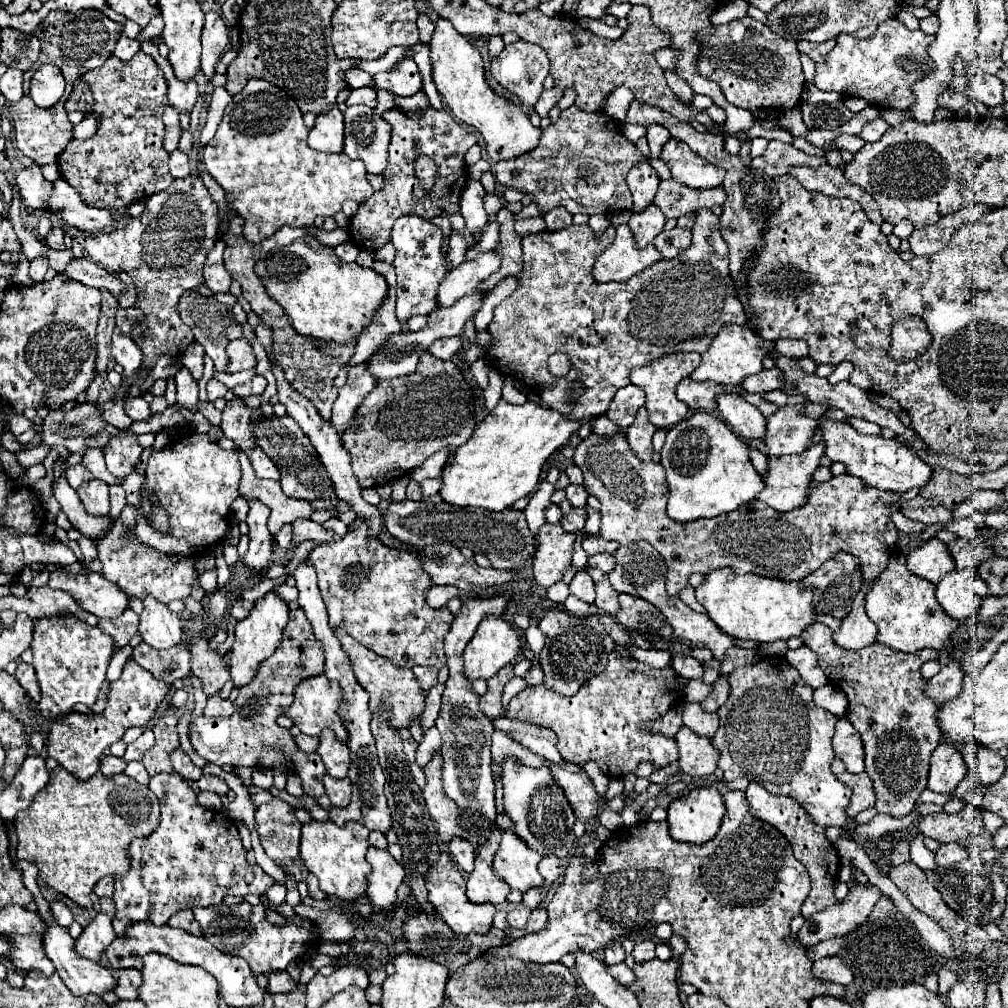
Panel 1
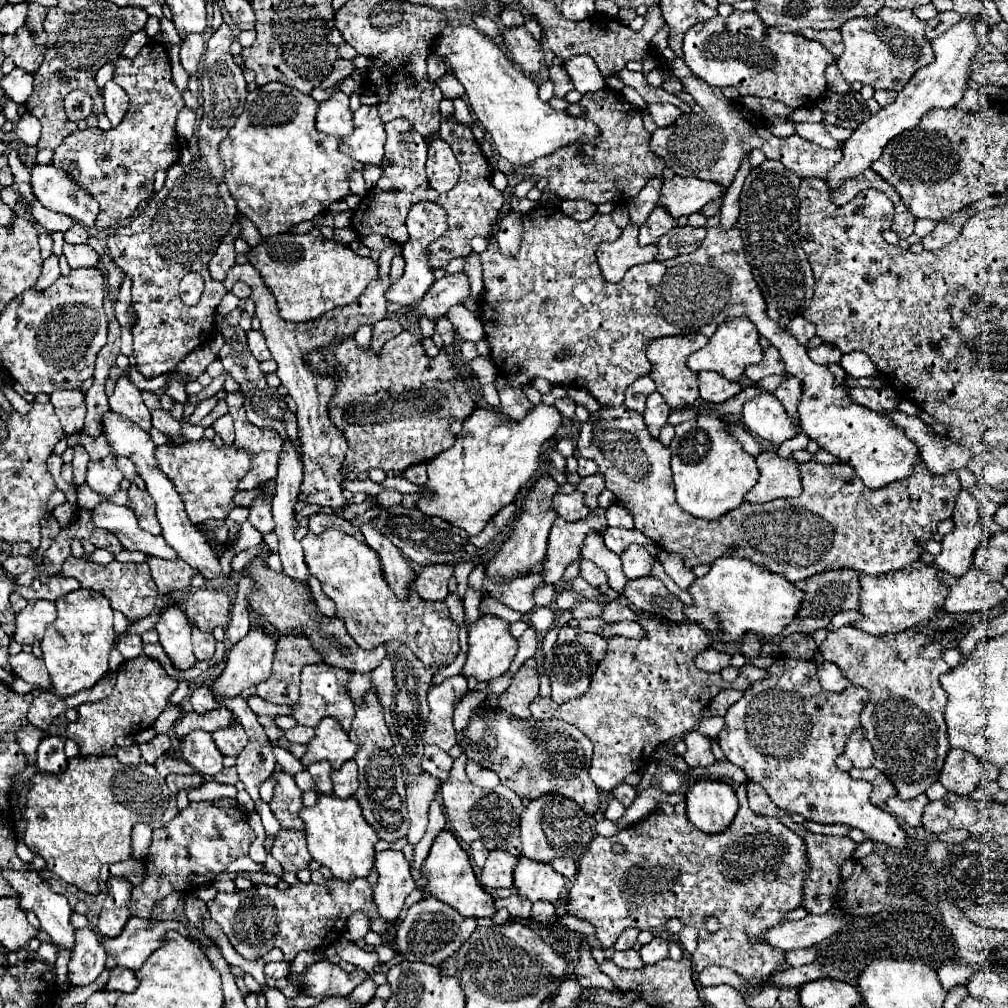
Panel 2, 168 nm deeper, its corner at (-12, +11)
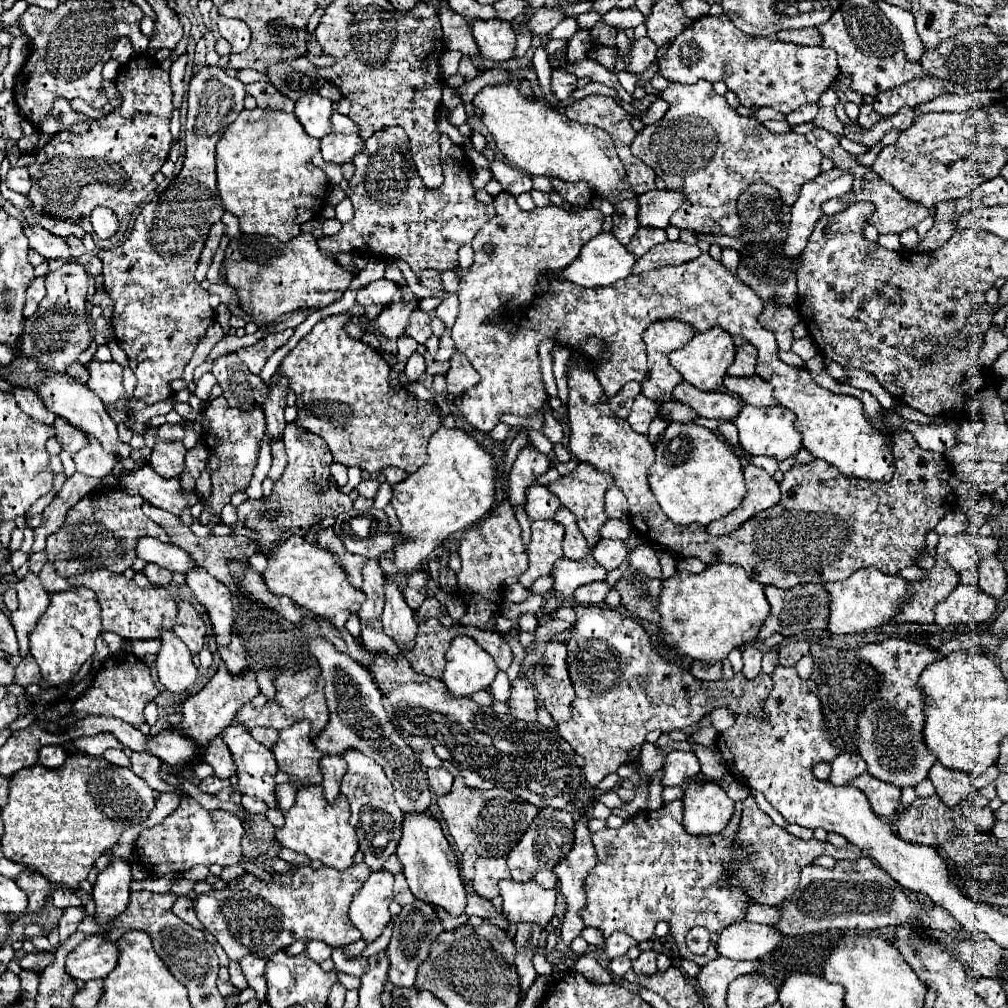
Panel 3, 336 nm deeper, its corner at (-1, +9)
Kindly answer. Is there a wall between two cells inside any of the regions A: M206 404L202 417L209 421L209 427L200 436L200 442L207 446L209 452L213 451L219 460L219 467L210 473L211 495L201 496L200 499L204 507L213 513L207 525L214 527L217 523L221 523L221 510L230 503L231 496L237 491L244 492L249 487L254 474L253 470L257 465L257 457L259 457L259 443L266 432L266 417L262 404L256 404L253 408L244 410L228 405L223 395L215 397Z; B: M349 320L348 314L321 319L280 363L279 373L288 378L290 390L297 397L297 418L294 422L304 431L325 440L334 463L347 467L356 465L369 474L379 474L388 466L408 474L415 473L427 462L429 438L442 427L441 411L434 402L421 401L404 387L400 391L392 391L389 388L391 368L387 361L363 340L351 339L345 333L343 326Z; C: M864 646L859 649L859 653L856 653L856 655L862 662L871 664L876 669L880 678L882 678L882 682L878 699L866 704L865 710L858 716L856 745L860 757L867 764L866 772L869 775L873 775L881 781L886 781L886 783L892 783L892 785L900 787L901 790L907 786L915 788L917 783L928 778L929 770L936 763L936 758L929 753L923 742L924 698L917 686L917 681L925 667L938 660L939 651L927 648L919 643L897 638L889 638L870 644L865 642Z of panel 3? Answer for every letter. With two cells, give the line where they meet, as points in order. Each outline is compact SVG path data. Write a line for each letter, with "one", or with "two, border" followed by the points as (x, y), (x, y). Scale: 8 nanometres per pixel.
A: one
B: one
C: one

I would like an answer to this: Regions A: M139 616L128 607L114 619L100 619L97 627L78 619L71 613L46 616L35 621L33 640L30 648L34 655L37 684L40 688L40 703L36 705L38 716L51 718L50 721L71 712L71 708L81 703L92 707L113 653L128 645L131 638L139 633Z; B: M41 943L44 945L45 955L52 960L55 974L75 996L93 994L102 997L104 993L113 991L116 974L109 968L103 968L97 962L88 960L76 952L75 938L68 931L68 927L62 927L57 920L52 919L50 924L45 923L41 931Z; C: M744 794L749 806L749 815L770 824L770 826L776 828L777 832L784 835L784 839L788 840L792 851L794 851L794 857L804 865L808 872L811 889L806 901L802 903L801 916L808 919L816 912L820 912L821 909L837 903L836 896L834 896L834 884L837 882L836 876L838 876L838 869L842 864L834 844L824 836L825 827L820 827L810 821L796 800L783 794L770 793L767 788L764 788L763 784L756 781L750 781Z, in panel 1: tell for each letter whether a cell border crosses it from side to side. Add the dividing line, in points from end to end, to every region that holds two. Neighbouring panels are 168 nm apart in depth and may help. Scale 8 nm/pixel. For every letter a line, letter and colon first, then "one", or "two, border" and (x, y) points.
A: two, border (97, 627), (111, 637), (112, 647), (115, 650)
B: one
C: one

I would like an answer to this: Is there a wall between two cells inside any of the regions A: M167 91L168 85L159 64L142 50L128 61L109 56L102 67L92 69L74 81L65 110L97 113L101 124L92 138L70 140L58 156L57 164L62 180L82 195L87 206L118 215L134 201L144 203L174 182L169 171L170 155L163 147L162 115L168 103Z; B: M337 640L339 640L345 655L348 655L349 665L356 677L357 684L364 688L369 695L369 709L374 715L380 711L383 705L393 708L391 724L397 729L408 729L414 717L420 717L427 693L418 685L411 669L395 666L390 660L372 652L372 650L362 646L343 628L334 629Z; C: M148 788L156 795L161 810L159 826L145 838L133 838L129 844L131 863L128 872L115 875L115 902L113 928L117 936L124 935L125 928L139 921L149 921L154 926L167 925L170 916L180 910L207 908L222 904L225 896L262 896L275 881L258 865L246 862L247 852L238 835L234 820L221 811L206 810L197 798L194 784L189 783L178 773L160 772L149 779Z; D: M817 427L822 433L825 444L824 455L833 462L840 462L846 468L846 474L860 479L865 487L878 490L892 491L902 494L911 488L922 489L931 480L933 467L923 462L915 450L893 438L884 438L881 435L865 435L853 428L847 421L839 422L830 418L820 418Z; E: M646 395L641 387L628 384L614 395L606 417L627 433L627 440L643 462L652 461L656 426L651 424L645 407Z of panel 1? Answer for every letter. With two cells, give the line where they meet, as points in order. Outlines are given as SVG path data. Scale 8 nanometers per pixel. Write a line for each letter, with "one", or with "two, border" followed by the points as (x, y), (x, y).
A: two, border (78, 77), (90, 88), (92, 95), (90, 111)
B: one
C: one
D: one
E: two, border (644, 407), (642, 406), (635, 413), (631, 423), (625, 430)

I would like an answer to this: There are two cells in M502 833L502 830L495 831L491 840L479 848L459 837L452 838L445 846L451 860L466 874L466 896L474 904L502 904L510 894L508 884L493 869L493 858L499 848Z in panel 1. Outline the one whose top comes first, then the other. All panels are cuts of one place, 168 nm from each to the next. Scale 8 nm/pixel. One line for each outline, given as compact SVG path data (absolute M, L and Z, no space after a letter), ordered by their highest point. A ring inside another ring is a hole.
M502 830L495 831L487 844L476 848L474 870L466 874L466 896L474 904L502 904L510 894L508 884L493 869L493 858L499 848L502 833Z
M454 837L445 846L445 849L451 855L451 860L459 866L459 869L464 874L468 874L474 870L476 848L472 844L469 844L467 840Z

